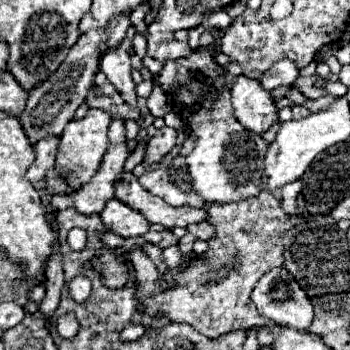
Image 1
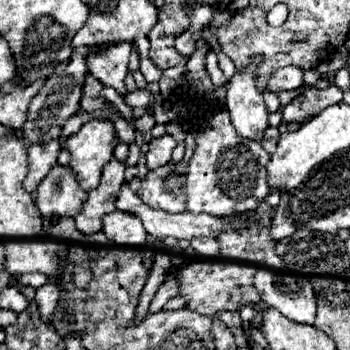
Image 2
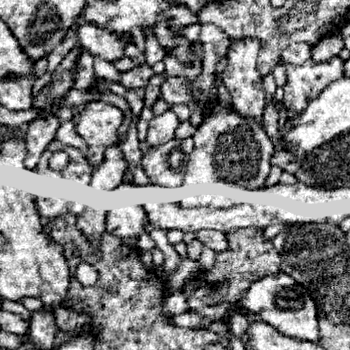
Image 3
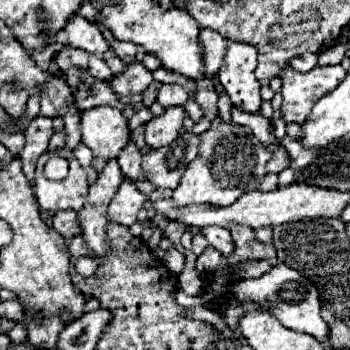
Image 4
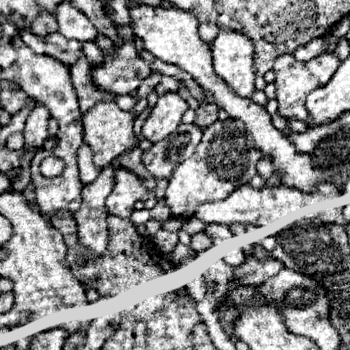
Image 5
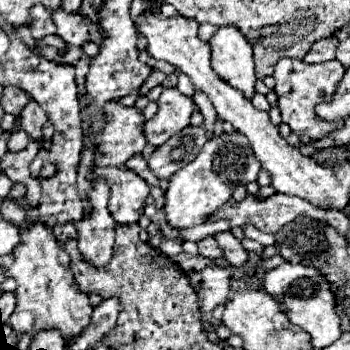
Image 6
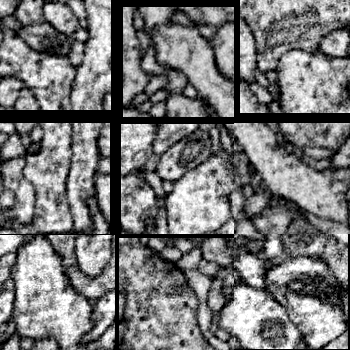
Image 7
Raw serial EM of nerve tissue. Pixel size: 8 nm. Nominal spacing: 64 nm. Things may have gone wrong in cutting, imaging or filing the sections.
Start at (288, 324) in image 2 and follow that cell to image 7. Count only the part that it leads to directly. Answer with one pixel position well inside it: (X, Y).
(263, 327)

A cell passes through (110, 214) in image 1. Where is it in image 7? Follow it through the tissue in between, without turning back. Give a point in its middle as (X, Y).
(129, 196)

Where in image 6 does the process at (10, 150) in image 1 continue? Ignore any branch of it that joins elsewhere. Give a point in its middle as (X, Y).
(47, 298)

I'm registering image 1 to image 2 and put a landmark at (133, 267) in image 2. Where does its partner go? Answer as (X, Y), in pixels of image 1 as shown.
(131, 278)

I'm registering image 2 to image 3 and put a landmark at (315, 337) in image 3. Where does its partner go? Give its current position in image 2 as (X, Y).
(316, 323)

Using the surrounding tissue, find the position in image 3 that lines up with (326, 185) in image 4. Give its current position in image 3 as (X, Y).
(326, 179)

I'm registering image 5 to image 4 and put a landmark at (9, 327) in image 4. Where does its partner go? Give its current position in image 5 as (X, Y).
(7, 323)

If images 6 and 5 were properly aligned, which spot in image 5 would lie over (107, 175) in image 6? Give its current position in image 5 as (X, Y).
(105, 172)

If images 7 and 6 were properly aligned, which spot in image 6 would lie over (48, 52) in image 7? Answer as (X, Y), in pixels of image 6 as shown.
(54, 59)

